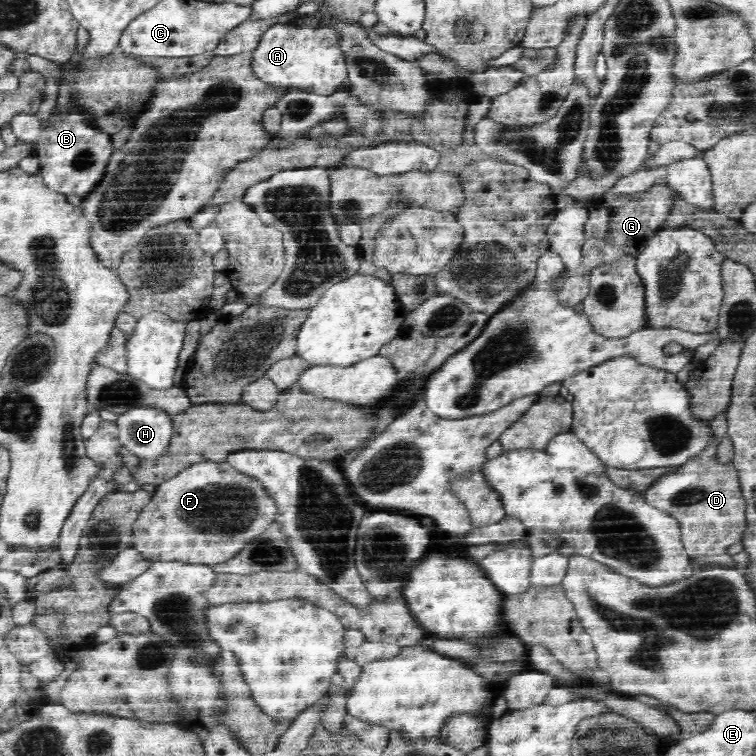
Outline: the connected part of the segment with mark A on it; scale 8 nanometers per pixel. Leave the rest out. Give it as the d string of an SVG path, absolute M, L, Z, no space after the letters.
M317 15L272 26L255 48L254 66L256 74L264 82L290 89L304 88L320 96L336 94L343 88L342 82L347 77L347 66L337 38L331 29L321 24Z

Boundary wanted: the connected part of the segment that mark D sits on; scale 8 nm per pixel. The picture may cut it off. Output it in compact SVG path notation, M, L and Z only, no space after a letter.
M715 445L710 446L706 453L700 454L699 457L692 458L679 467L678 472L666 474L660 480L656 480L648 490L642 495L645 501L656 509L660 509L672 518L678 521L681 530L681 541L691 562L698 569L706 566L708 558L722 556L728 552L732 544L742 541L744 532L748 528L748 519L746 518L747 502L743 495L739 481L739 472L733 463L720 464L715 461Z

